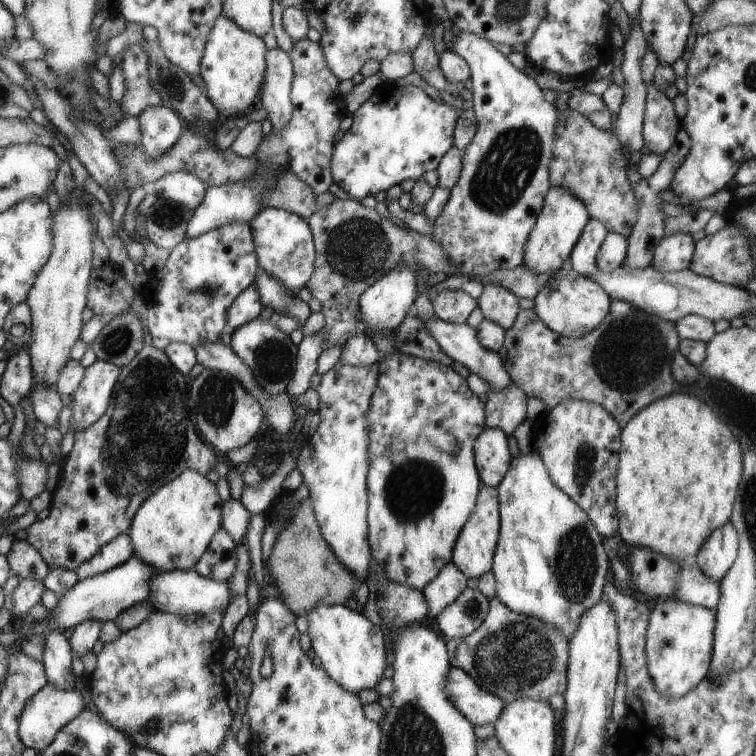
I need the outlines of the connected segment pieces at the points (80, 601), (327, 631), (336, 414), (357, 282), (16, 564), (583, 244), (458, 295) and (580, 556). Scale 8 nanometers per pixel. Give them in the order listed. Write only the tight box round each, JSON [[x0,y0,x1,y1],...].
[[9,555,156,652],[307,605,386,692],[297,360,378,581],[306,197,456,352],[7,538,50,583],[569,218,609,276],[431,290,478,324],[492,450,610,640]]

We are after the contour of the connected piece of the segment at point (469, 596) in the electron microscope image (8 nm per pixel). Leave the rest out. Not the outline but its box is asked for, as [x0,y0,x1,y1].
[436,587,489,639]

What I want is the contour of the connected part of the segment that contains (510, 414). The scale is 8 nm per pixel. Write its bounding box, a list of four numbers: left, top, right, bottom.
[485,381,529,435]

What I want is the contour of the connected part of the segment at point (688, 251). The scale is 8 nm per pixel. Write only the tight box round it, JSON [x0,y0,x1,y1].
[651,232,694,272]

